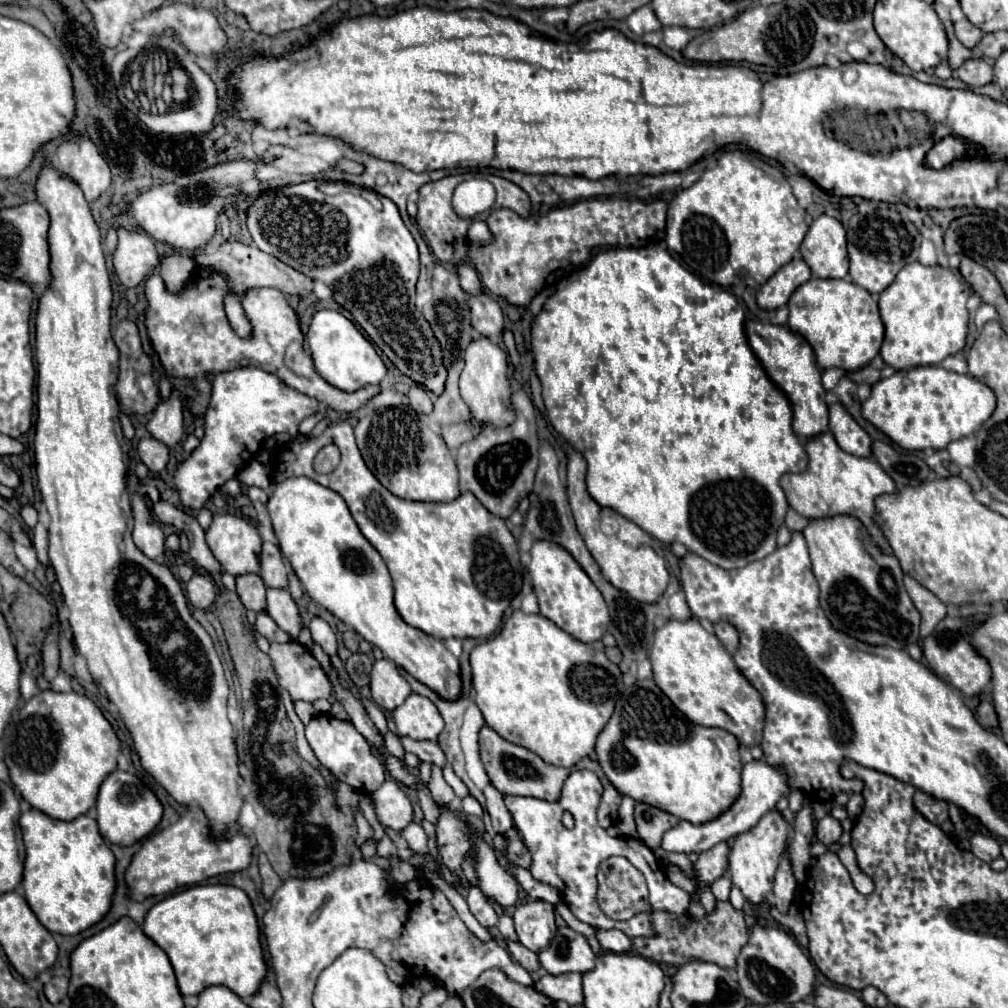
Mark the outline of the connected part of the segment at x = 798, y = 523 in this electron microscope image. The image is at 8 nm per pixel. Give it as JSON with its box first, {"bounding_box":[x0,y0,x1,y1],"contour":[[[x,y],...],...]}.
{"bounding_box":[785,507,807,531],"contour":[[[789,507],[787,515],[785,515],[785,523],[787,523],[787,527],[789,527],[791,531],[801,531],[801,529],[807,525],[807,519],[805,519],[803,515],[799,515],[795,509]]]}

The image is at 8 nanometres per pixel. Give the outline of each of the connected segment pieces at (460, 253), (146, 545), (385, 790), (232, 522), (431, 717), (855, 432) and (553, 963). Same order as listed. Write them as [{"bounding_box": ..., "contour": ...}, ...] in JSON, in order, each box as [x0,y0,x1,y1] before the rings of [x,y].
[{"bounding_box":[417,175,469,263],"contour":[[[453,175],[453,177],[445,177],[445,179],[439,179],[439,181],[433,181],[433,183],[425,183],[421,189],[419,189],[419,201],[417,201],[417,225],[431,249],[431,253],[435,255],[437,261],[441,263],[461,263],[465,261],[467,257],[467,221],[461,219],[453,207],[451,207],[451,191],[469,177],[467,175]]]},{"bounding_box":[133,495,165,559],"contour":[[[133,495],[133,541],[135,545],[149,557],[149,559],[157,559],[163,555],[163,541],[165,535],[159,527],[159,523],[153,519],[151,511],[147,509],[147,503],[141,495]]]},{"bounding_box":[371,779,413,831],"contour":[[[387,779],[377,791],[373,791],[371,799],[375,803],[375,815],[383,827],[403,831],[413,819],[413,807],[393,779]]]},{"bounding_box":[205,513,263,577],"contour":[[[217,513],[213,515],[213,523],[205,535],[209,549],[227,573],[235,577],[259,573],[263,541],[247,519]]]},{"bounding_box":[393,693,443,741],"contour":[[[411,693],[405,703],[393,711],[393,719],[399,735],[407,735],[417,741],[437,741],[437,735],[443,729],[443,721],[437,707],[427,697],[417,693]]]},{"bounding_box":[829,403,871,457],"contour":[[[841,403],[829,405],[829,431],[835,435],[837,445],[857,457],[869,457],[871,437],[857,425]]]},{"bounding_box":[539,925,595,975],"contour":[[[561,925],[557,927],[549,947],[539,953],[539,963],[551,975],[561,975],[567,971],[587,973],[595,965],[595,953],[585,935]]]}]

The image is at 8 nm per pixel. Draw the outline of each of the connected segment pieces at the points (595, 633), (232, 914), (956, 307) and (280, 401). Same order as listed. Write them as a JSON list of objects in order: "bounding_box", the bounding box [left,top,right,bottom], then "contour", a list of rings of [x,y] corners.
[{"bounding_box":[527,539,609,643],"contour":[[[539,539],[533,543],[531,561],[527,565],[533,589],[539,599],[541,615],[551,619],[557,627],[573,635],[583,643],[591,643],[603,637],[609,625],[609,609],[599,593],[599,589],[591,583],[581,565],[573,559],[573,555],[553,541]]]},{"bounding_box":[143,885,267,1001],"contour":[[[195,885],[165,897],[149,909],[143,933],[167,953],[183,995],[199,995],[209,985],[223,985],[247,1001],[267,973],[255,911],[245,891],[233,885]]]},{"bounding_box":[879,261,969,371],"contour":[[[917,261],[905,265],[879,297],[885,325],[885,341],[879,353],[883,361],[895,371],[903,371],[919,365],[939,365],[945,357],[957,355],[969,333],[967,297],[967,289],[949,269],[925,267]]]},{"bounding_box":[175,367,317,509],"contour":[[[241,367],[235,371],[209,373],[211,401],[205,415],[205,437],[201,445],[175,471],[175,489],[183,507],[203,509],[211,493],[247,465],[259,451],[265,437],[277,433],[297,433],[299,423],[317,411],[317,401],[289,389],[275,375],[257,367]]]}]

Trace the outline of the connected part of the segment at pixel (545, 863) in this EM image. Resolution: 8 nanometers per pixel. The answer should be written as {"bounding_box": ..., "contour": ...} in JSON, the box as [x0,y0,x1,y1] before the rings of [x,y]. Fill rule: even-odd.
{"bounding_box":[505,769,691,937],"contour":[[[581,769],[581,771],[573,771],[567,777],[565,785],[561,789],[561,801],[545,803],[545,801],[533,799],[533,797],[505,797],[505,805],[511,811],[515,827],[523,835],[523,841],[533,855],[531,875],[537,881],[543,881],[543,883],[557,887],[557,891],[561,893],[561,899],[569,905],[569,909],[573,911],[573,915],[577,919],[581,919],[583,923],[589,923],[593,927],[601,927],[601,929],[619,929],[627,937],[653,935],[649,913],[639,913],[639,915],[631,917],[629,921],[613,921],[601,913],[601,909],[597,907],[597,901],[595,901],[595,893],[597,893],[595,873],[599,867],[599,859],[607,859],[611,855],[621,855],[625,859],[637,859],[637,869],[643,873],[647,887],[649,887],[651,909],[665,909],[665,911],[673,911],[677,915],[683,915],[689,909],[691,895],[667,879],[663,865],[655,859],[651,849],[641,839],[611,837],[597,823],[595,811],[597,811],[601,793],[603,793],[603,789],[601,789],[597,775],[593,771]],[[563,811],[569,811],[573,815],[573,819],[575,819],[573,829],[563,827],[563,823],[561,823]]]}

